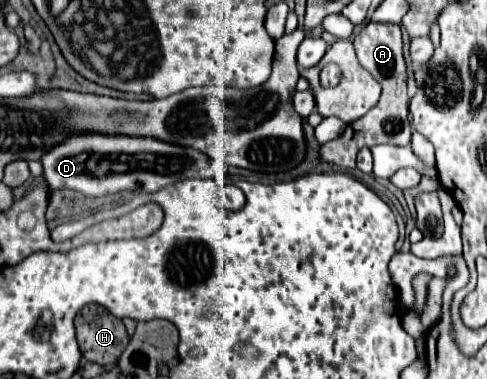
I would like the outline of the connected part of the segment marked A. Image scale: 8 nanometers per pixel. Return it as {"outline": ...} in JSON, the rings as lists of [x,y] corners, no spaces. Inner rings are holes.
{"outline":[[[367,23],[361,33],[353,39],[359,63],[381,83],[381,99],[379,103],[361,119],[357,119],[355,129],[349,125],[345,131],[325,143],[319,151],[321,159],[327,163],[335,163],[347,169],[355,167],[355,157],[361,147],[373,147],[379,143],[389,145],[409,145],[411,141],[411,125],[409,125],[409,97],[407,97],[407,67],[403,59],[403,41],[401,41],[401,27],[395,23]]]}

